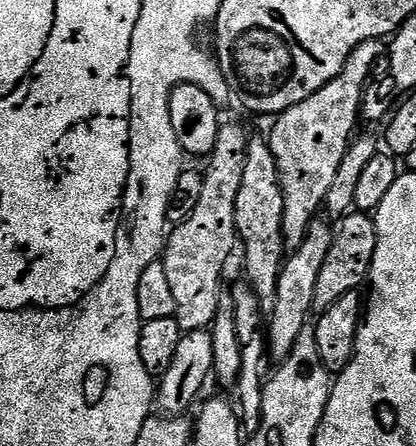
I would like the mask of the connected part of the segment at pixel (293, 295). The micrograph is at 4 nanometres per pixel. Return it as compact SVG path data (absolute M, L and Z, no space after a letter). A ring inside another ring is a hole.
M318 220L311 224L303 244L286 257L281 267L279 288L275 298L275 308L267 316L267 350L277 360L292 356L295 344L299 340L299 332L310 321L309 314L314 313L315 284L319 284L319 272L323 272L323 264L327 260L327 252L331 252L335 237L334 227L328 221Z

